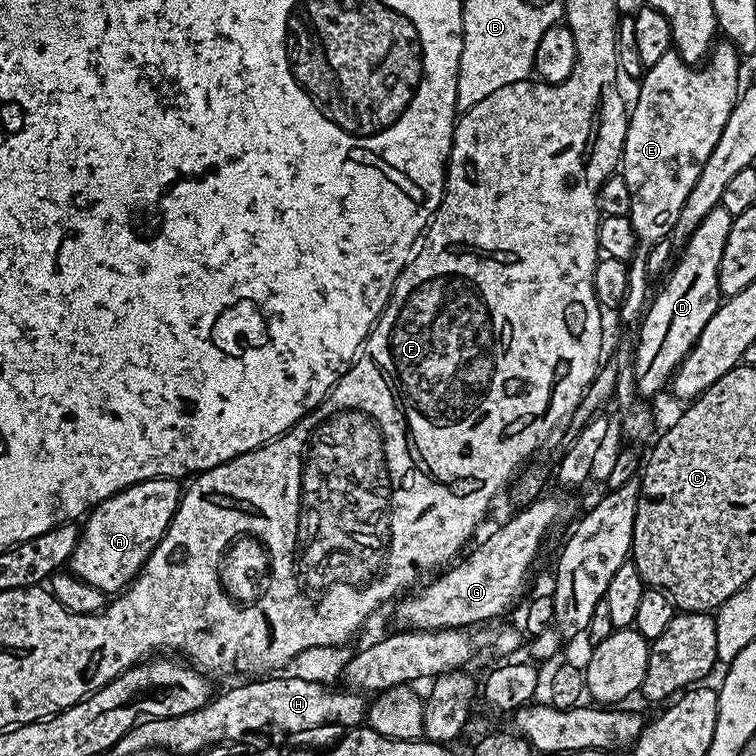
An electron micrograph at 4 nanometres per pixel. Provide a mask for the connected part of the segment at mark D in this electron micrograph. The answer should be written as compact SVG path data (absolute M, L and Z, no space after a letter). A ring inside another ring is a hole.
M725 208L710 210L710 214L698 222L690 238L683 241L684 253L681 254L680 261L678 256L671 265L664 289L657 296L655 293L651 297L638 325L640 341L634 347L632 362L636 391L641 397L652 398L655 392L660 392L663 388L665 391L669 387L676 367L696 344L698 334L702 334L702 326L710 322L720 307L722 297L718 286L718 262L722 262L722 249L726 247L726 238L730 238L733 219Z

